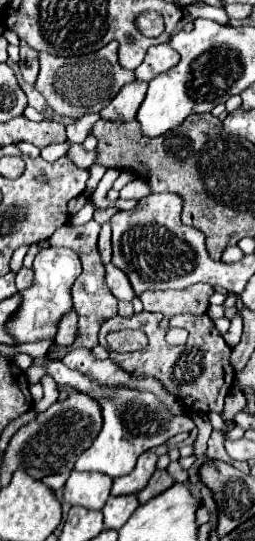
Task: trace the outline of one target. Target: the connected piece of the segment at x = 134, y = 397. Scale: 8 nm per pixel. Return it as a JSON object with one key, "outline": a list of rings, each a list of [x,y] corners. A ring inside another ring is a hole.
{"outline":[[[48,361],[46,363],[46,371],[48,375],[52,373],[52,379],[58,385],[70,385],[72,389],[76,389],[78,393],[86,393],[92,399],[98,401],[100,409],[102,409],[102,431],[98,433],[98,437],[94,439],[94,443],[78,457],[76,461],[76,469],[78,471],[98,471],[98,473],[106,473],[112,479],[126,475],[134,469],[136,459],[158,445],[164,445],[172,435],[186,431],[186,417],[178,417],[172,415],[170,409],[150,391],[138,391],[138,389],[130,389],[130,387],[106,387],[98,381],[94,381],[92,377],[86,377],[84,373],[66,367],[62,361]]]}

